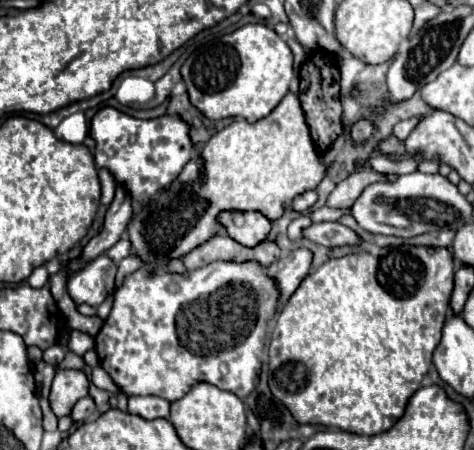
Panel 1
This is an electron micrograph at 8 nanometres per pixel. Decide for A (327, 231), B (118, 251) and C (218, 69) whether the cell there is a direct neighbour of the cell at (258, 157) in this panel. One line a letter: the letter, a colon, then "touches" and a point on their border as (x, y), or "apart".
A: apart
B: touches (129, 241)
C: touches (262, 117)

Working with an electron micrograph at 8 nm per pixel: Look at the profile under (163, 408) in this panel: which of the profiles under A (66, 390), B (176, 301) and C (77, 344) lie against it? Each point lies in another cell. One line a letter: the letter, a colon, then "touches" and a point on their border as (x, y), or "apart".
A: apart
B: touches (151, 395)
C: apart

